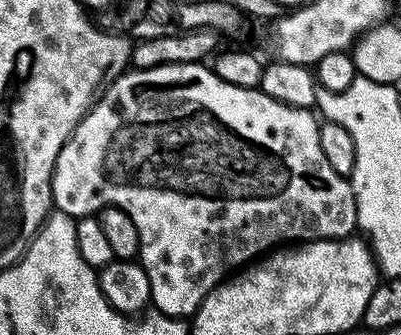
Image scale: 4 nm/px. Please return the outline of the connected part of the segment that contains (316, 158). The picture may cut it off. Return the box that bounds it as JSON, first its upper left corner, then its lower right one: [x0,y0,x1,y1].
[53,63,357,318]

